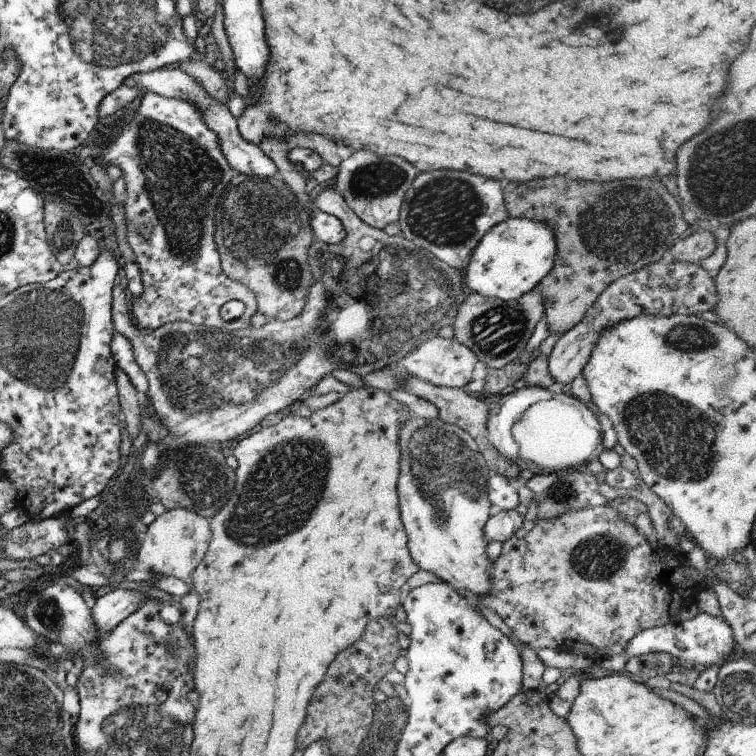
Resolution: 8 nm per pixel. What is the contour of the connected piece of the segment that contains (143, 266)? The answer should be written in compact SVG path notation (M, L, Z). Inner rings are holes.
M144 91L140 96L140 101L135 108L135 114L133 114L131 122L129 122L129 124L121 124L121 130L119 130L119 132L117 131L117 133L110 138L110 141L105 144L105 148L100 150L99 155L95 160L100 161L101 164L106 164L107 166L117 166L117 168L121 170L120 177L125 180L127 199L124 201L123 212L125 212L125 224L127 228L127 230L125 230L125 232L127 232L126 240L129 248L131 248L131 251L133 252L135 258L134 262L139 269L142 288L139 296L133 296L135 299L131 304L131 316L135 326L138 329L152 331L164 324L169 324L170 322L183 321L197 325L198 327L215 328L220 331L236 331L251 327L250 318L256 312L255 295L251 290L247 290L243 284L233 282L233 280L229 280L229 278L225 276L225 273L221 270L218 252L213 240L214 219L217 218L215 210L217 210L217 206L221 202L221 196L223 196L225 186L227 186L229 180L233 178L233 169L227 164L222 149L219 148L217 134L213 134L213 132L205 126L205 122L201 120L199 110L197 110L189 101L177 100L177 98L163 98L163 96L159 96L158 94ZM140 226L149 228L150 232L147 239L144 239L137 233L137 229ZM228 300L239 300L239 302L243 302L245 306L243 314L241 314L239 318L231 321L225 321L219 315L219 308Z

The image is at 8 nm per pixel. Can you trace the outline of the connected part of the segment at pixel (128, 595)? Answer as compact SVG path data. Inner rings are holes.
M105 589L99 591L93 606L90 608L93 626L97 633L107 632L133 614L139 604L145 600L145 594L131 589Z

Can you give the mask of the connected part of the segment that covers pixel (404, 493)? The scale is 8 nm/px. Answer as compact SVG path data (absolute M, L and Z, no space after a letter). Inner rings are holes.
M417 416L405 420L399 428L399 476L397 484L399 518L403 525L407 552L418 570L432 573L455 590L466 590L476 597L485 596L491 588L489 572L492 563L485 552L488 541L483 536L483 527L490 517L490 501L484 492L491 475L477 444L467 431L450 423L423 420Z

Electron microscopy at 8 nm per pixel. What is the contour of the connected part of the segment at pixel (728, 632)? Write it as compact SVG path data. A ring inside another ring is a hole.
M699 612L695 617L677 621L675 624L666 624L637 632L627 644L625 654L635 657L647 653L665 653L674 656L684 663L702 664L704 666L720 667L728 660L736 646L733 640L731 627L722 619L707 613Z

